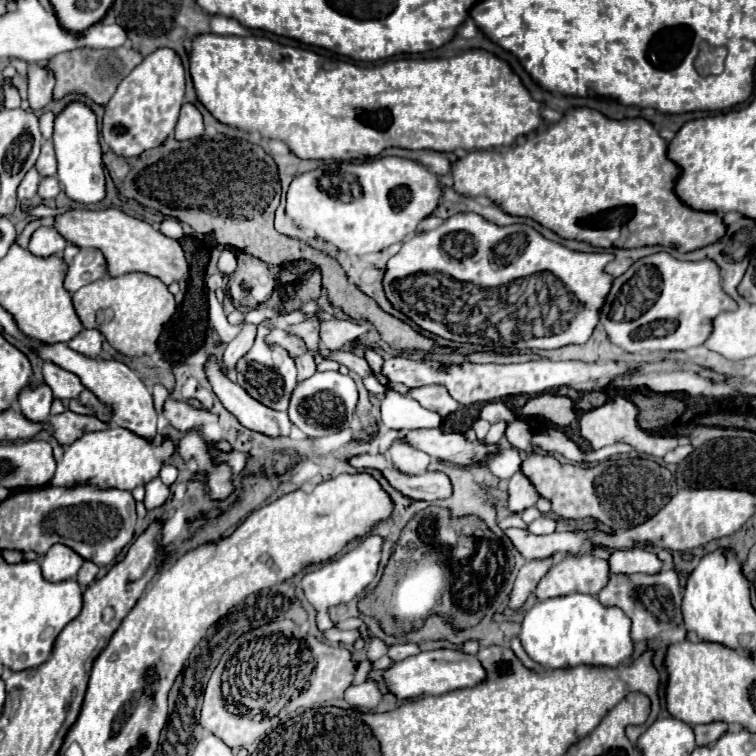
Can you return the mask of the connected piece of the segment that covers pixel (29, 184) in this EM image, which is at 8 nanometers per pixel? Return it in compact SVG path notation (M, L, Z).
M36 168L28 170L26 176L24 176L24 180L18 186L18 200L30 200L30 198L34 198L38 182L40 182L40 174L36 172Z

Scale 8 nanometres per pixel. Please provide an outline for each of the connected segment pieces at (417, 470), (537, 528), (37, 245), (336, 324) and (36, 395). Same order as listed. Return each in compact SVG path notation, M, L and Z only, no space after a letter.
M398 436L394 440L388 456L390 456L392 464L396 468L400 468L402 472L406 472L406 474L422 474L422 472L426 472L426 468L430 464L430 456L420 452L418 448L410 446L404 440L404 436Z
M540 516L532 524L528 524L528 530L532 534L552 534L556 532L556 520L552 516Z
M40 226L28 242L28 250L36 256L52 256L52 254L60 254L64 250L66 240L54 230L54 228L46 228Z
M328 320L320 328L322 346L326 350L342 350L348 342L372 330L372 322L348 322L348 320Z
M28 384L22 388L18 396L18 406L28 416L30 420L36 422L46 422L50 414L50 404L52 404L52 390L48 384Z

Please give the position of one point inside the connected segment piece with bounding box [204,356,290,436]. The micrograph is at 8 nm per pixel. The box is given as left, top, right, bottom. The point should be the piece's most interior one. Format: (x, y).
(252, 414)

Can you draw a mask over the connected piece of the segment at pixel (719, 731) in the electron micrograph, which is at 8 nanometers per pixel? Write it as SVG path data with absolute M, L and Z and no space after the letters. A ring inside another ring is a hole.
M710 722L710 724L698 724L694 726L694 734L696 734L696 744L698 746L708 746L712 742L716 742L724 732L728 730L726 722Z

